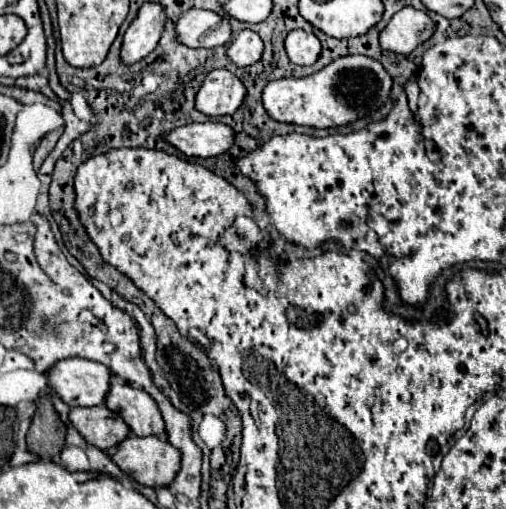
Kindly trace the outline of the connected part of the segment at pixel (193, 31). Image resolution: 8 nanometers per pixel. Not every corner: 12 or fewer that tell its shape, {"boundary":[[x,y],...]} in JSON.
{"boundary":[[188,10],[176,22],[176,40],[188,48],[224,46],[228,18]]}

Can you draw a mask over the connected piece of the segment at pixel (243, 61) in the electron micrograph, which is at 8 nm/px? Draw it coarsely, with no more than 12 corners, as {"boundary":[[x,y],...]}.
{"boundary":[[242,30],[226,56],[236,66],[260,60],[264,44],[252,30]]}

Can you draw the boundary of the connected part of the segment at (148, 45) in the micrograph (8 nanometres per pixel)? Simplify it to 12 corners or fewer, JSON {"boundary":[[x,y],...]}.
{"boundary":[[142,4],[124,34],[120,60],[144,60],[164,30],[164,8]]}

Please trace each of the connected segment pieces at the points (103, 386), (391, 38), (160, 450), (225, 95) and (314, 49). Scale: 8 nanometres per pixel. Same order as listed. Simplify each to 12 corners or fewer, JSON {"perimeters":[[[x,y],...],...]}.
{"perimeters":[[[86,358],[48,368],[68,406],[104,404],[110,370]],[[406,6],[380,32],[380,46],[410,54],[436,24]],[[130,434],[110,456],[144,486],[168,486],[180,452]],[[228,70],[206,74],[196,110],[234,114],[246,90]],[[292,30],[286,52],[294,64],[314,64],[322,50],[312,32]]]}

